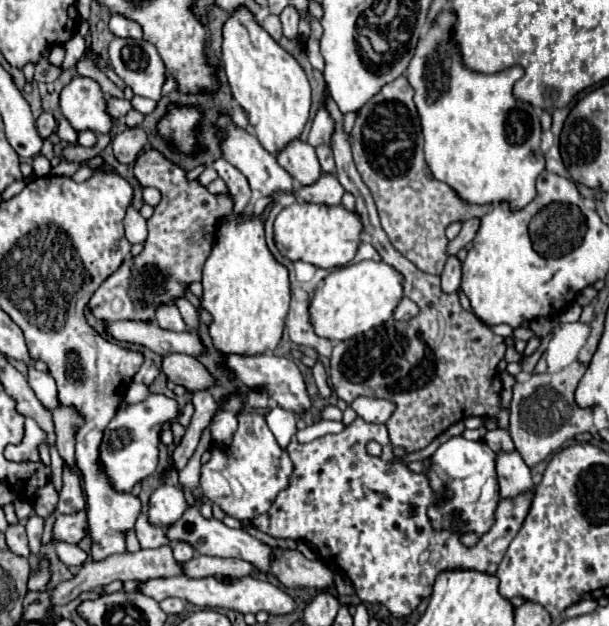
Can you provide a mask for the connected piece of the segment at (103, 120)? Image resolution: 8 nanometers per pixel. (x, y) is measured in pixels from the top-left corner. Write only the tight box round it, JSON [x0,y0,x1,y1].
[60,76,112,134]

